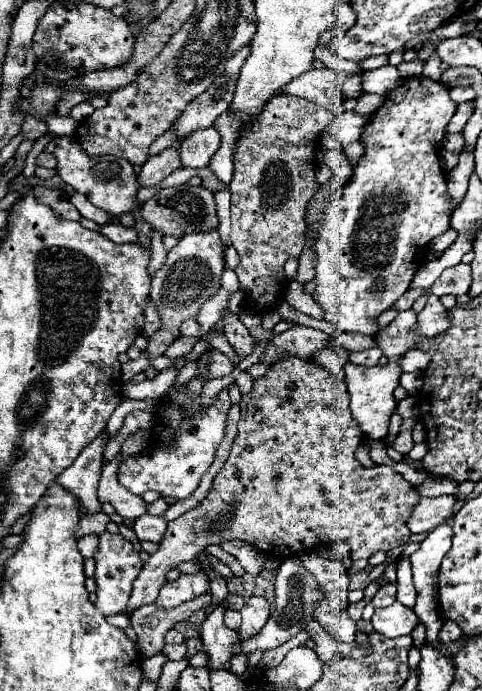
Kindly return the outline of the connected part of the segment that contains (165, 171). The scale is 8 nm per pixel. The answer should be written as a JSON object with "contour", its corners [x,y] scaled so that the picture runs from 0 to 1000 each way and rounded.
{"contour":[[[344,214],[340,220],[332,220],[332,223],[303,232],[303,237],[295,240],[295,249],[286,252],[282,260],[286,260],[290,269],[328,269],[365,243],[373,243],[369,217]]]}

